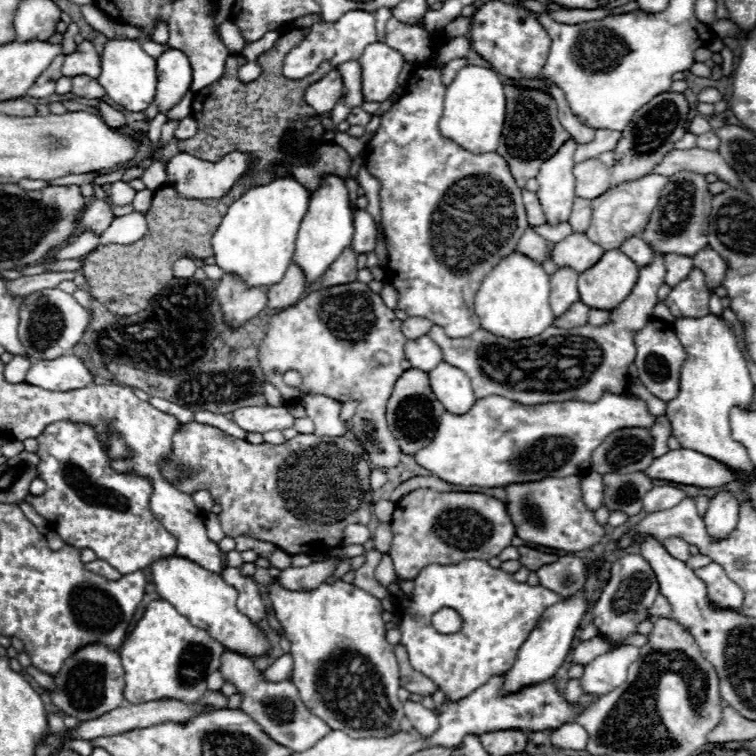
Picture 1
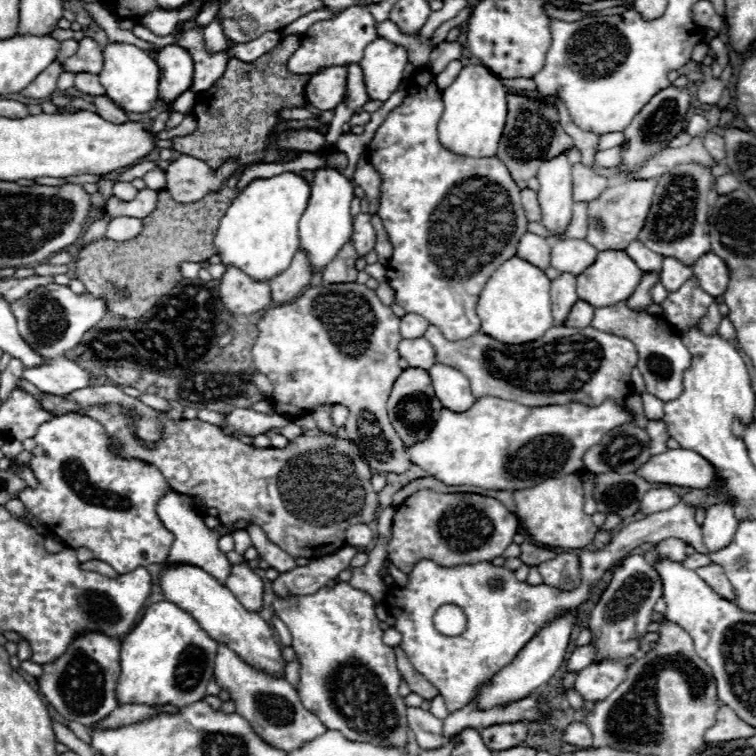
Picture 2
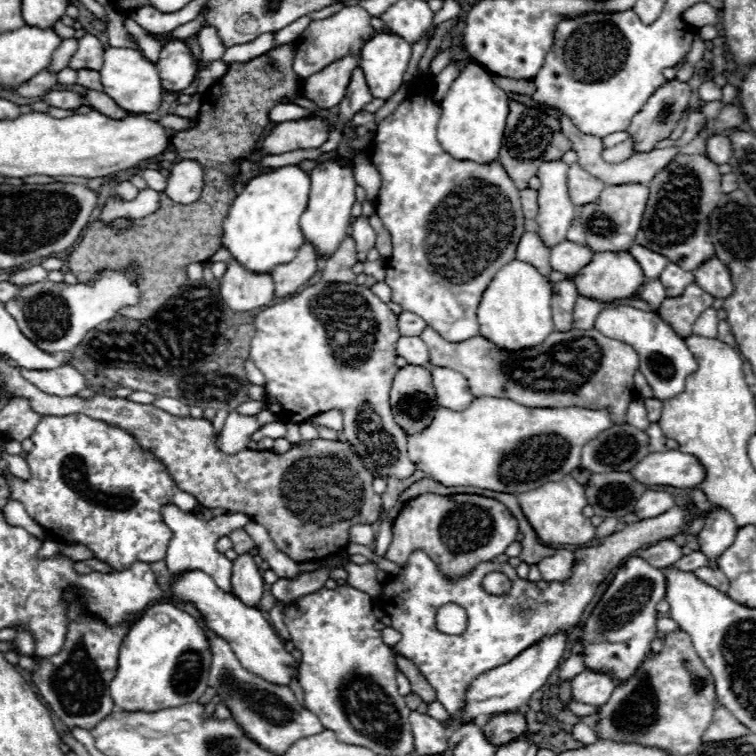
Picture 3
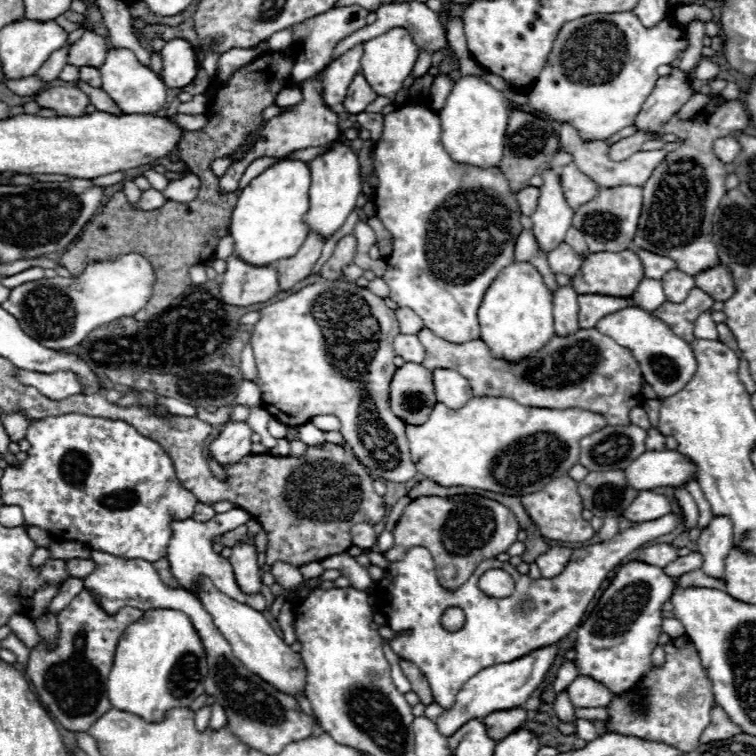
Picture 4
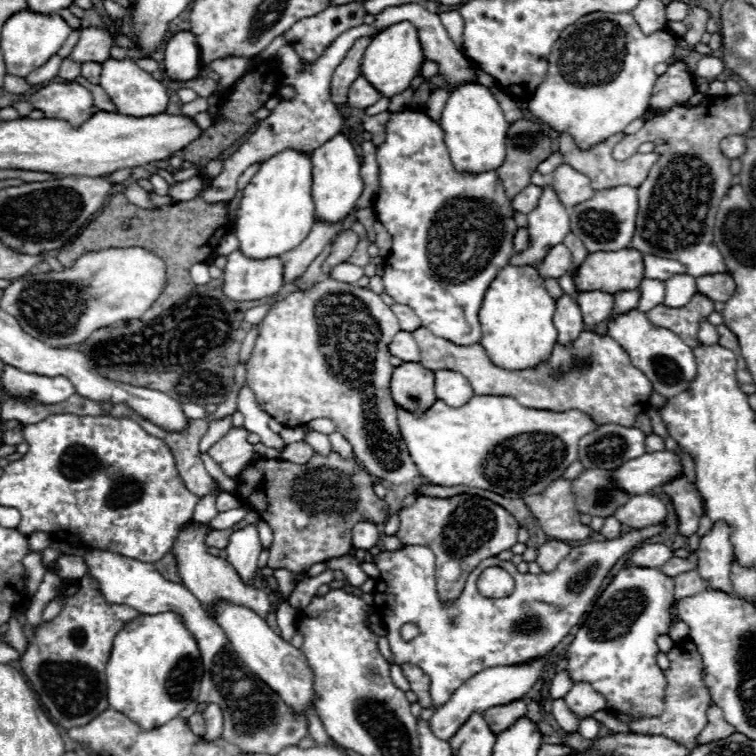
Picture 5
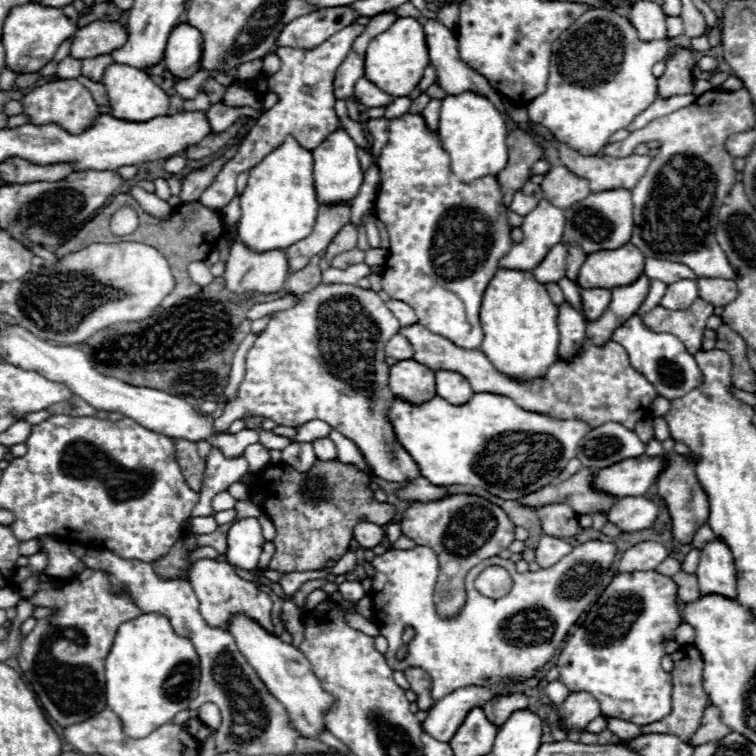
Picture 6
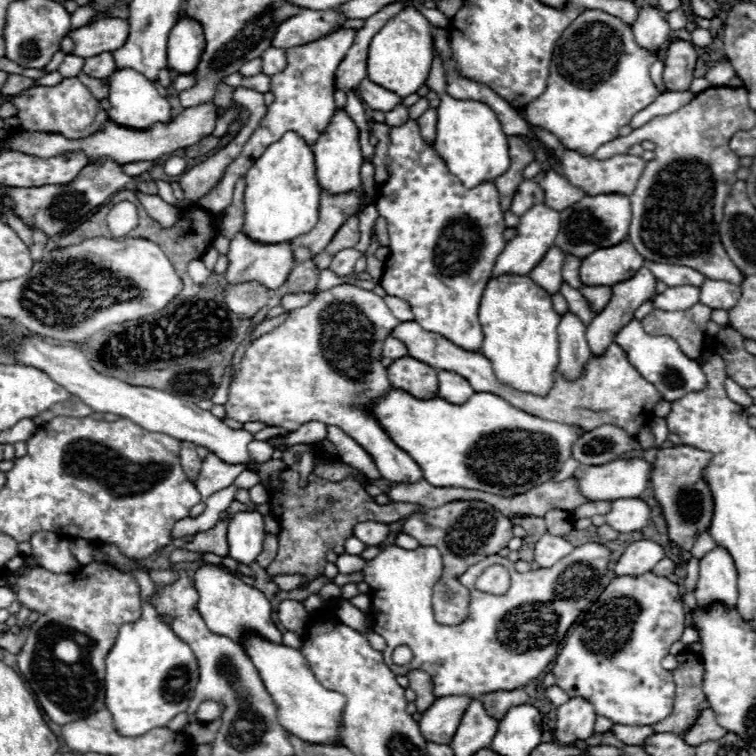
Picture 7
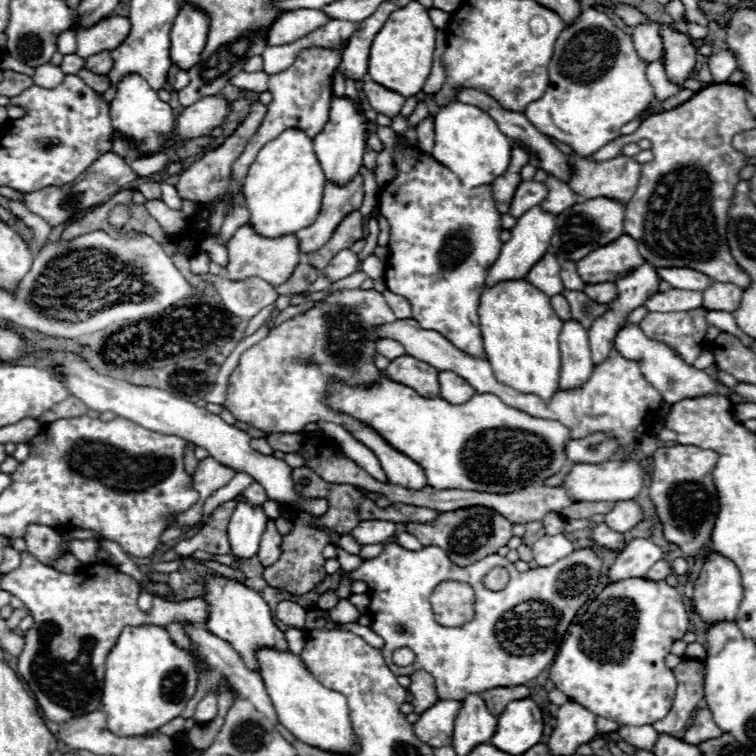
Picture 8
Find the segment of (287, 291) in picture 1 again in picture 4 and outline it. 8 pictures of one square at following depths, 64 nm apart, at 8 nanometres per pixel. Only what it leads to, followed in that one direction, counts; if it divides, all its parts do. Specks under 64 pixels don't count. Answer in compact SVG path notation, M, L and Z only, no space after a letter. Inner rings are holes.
M310 232L308 238L304 240L302 248L286 258L286 260L278 260L276 262L276 268L278 268L278 282L280 282L280 290L288 290L292 288L296 282L304 280L312 266L316 264L316 260L320 258L320 252L322 252L322 246L324 246L324 238Z

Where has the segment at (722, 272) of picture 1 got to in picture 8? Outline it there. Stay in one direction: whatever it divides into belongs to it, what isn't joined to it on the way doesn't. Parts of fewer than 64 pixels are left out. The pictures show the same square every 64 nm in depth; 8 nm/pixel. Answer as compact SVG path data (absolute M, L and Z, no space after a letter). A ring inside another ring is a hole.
M714 282L702 296L706 310L734 312L742 302L742 290L734 284L722 284L722 282Z

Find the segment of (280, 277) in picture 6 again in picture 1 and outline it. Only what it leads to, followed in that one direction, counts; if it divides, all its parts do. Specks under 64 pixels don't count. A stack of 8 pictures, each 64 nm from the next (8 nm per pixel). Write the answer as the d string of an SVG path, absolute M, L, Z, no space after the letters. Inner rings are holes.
M234 274L222 276L216 296L230 324L242 324L266 308L266 288L246 288L246 282Z

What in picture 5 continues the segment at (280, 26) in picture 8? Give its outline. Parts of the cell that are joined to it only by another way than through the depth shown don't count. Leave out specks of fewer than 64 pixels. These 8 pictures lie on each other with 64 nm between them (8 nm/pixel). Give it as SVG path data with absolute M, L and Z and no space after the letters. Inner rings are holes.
M358 2L344 6L330 6L316 16L308 16L298 20L284 34L286 42L304 58L316 60L318 54L344 30L362 24L366 12Z

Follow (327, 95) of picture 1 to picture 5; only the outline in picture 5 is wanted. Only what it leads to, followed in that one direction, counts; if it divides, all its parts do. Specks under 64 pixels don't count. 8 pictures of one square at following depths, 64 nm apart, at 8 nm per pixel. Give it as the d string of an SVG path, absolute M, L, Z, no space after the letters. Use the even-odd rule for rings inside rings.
M362 36L354 42L354 46L350 48L350 52L346 54L346 58L342 60L342 64L334 70L332 74L332 100L334 104L346 104L348 100L348 90L352 86L352 82L362 76L362 56L366 46L370 44L374 36Z

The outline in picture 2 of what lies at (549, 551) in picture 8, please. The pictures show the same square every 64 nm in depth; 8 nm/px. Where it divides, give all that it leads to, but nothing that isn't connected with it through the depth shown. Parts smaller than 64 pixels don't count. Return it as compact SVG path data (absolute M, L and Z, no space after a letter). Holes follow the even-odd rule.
M562 552L554 560L546 560L538 564L538 572L542 574L544 584L556 586L562 590L570 590L580 582L578 570L580 570L578 556L570 552Z

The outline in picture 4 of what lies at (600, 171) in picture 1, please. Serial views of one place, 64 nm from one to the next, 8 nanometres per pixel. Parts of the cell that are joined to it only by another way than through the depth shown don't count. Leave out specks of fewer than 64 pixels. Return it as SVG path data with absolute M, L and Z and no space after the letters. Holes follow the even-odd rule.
M566 164L560 168L560 184L566 196L566 204L570 204L570 208L578 208L586 202L590 202L596 194L598 194L598 186L582 172L578 172L578 168L574 164Z

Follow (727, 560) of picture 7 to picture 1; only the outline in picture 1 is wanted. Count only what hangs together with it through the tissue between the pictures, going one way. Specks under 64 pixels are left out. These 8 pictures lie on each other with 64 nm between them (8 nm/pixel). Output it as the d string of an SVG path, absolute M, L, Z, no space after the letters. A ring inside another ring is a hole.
M720 492L710 500L710 506L704 516L706 530L710 532L710 538L722 540L722 536L728 536L736 528L738 520L738 500L728 494Z

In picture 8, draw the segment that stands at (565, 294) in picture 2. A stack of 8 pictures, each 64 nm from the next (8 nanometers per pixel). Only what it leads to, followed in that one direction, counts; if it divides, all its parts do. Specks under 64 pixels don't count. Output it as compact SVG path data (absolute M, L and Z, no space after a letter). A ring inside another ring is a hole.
M568 320L560 332L560 388L580 388L594 368L588 348L588 332L576 320Z

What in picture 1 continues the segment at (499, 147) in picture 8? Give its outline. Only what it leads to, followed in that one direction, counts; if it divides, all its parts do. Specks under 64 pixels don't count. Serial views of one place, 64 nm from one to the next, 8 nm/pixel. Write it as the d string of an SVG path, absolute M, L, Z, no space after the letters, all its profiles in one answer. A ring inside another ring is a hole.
M464 66L454 82L446 88L444 98L444 114L440 118L440 132L454 140L460 148L468 152L496 152L498 140L504 128L506 116L506 98L504 98L504 84L502 78L484 66Z

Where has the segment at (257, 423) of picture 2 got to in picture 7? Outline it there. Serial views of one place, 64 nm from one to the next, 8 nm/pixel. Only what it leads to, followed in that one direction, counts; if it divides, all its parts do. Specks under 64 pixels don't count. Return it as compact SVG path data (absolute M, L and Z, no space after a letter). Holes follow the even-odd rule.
M208 454L202 462L202 468L200 468L200 474L198 474L198 480L196 480L196 488L198 492L202 494L202 500L190 510L190 516L188 518L196 518L204 512L204 506L206 506L206 498L212 496L214 492L230 486L236 476L246 470L242 464L226 464L222 462L216 454Z

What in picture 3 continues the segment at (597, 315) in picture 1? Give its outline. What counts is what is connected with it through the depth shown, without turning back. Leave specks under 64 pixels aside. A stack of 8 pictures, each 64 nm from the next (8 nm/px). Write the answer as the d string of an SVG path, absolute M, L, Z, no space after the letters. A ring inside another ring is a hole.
M630 306L606 308L598 314L594 328L610 338L630 344L638 352L640 372L646 376L646 380L654 392L654 398L658 398L658 400L668 400L668 398L680 394L684 390L684 384L686 384L686 378L690 376L690 372L694 372L698 368L694 354L686 346L684 338L674 334L670 324L666 324L656 312L644 312L644 310L636 310Z

